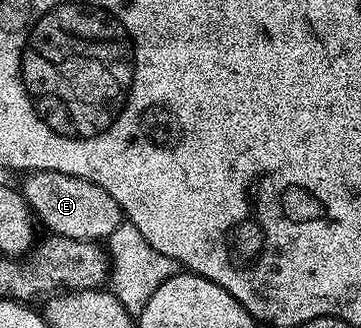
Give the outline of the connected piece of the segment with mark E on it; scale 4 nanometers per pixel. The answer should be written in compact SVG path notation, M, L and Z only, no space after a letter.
M49 170L35 171L25 178L28 179L22 185L24 201L38 219L39 225L41 222L48 229L45 231L70 236L74 240L99 243L107 240L114 228L125 221L124 213L114 196L110 196L110 192L106 192L98 184Z

